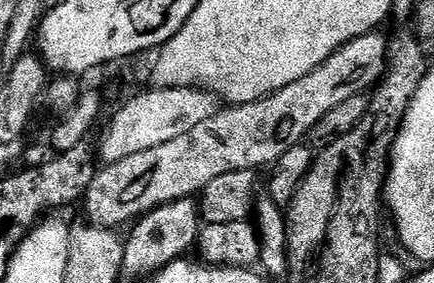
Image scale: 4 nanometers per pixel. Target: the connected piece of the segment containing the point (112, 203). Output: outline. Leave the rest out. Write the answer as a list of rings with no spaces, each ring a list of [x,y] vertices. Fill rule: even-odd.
[[[374,30],[370,31],[367,35],[362,35],[353,41],[349,41],[344,47],[333,52],[321,66],[317,69],[313,69],[313,73],[301,77],[301,81],[293,81],[293,85],[285,85],[285,89],[281,89],[277,93],[266,95],[265,98],[258,99],[252,103],[237,103],[224,106],[222,109],[216,111],[214,117],[209,121],[201,121],[201,125],[197,125],[197,129],[193,129],[193,133],[189,133],[185,137],[177,137],[174,141],[165,141],[165,145],[157,145],[157,149],[145,149],[145,153],[133,153],[133,157],[125,157],[125,161],[117,161],[111,166],[104,166],[102,170],[96,174],[95,180],[89,185],[85,196],[85,204],[87,203],[88,209],[91,210],[92,217],[95,218],[92,219],[94,226],[115,229],[118,228],[118,223],[128,223],[128,225],[134,224],[136,221],[148,215],[150,211],[166,203],[172,203],[178,199],[190,199],[198,196],[200,193],[206,192],[209,181],[217,181],[217,177],[225,177],[225,173],[233,173],[234,171],[258,172],[260,170],[259,167],[267,167],[270,163],[271,165],[278,164],[282,155],[288,153],[289,149],[293,149],[294,146],[302,144],[304,140],[307,139],[305,138],[306,135],[310,136],[312,132],[314,132],[316,125],[318,125],[328,113],[332,112],[333,109],[337,109],[337,105],[341,105],[341,101],[345,101],[348,97],[357,97],[358,95],[370,92],[372,88],[378,84],[379,80],[383,78],[383,75],[387,71],[389,43],[387,39],[386,41],[383,40],[379,34],[380,32],[378,30]]]

